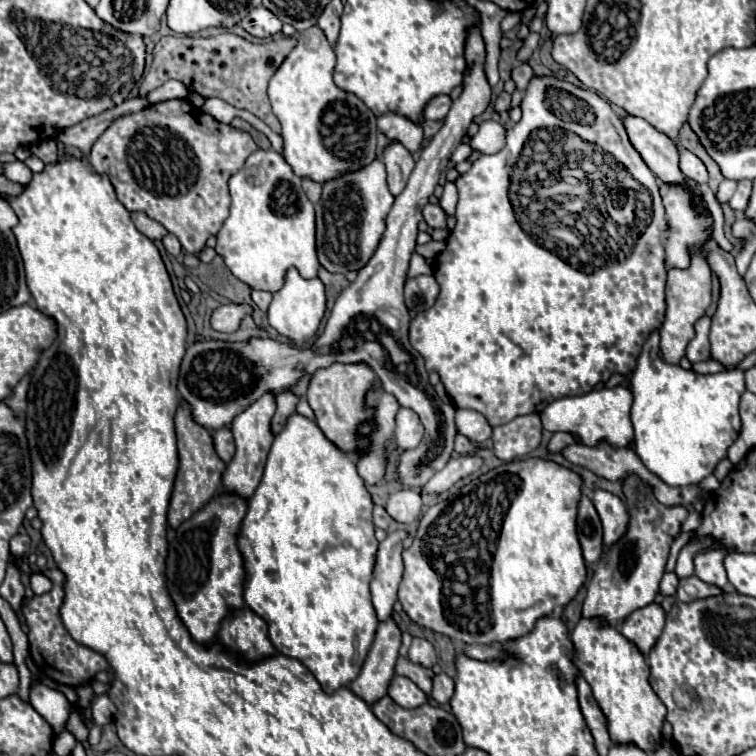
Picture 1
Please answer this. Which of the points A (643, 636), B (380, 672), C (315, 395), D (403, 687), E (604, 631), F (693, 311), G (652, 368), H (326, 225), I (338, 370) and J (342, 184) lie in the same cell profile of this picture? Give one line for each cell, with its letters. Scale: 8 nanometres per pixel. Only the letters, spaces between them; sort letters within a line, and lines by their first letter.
A
B
C I
D
E
F
G
H J

